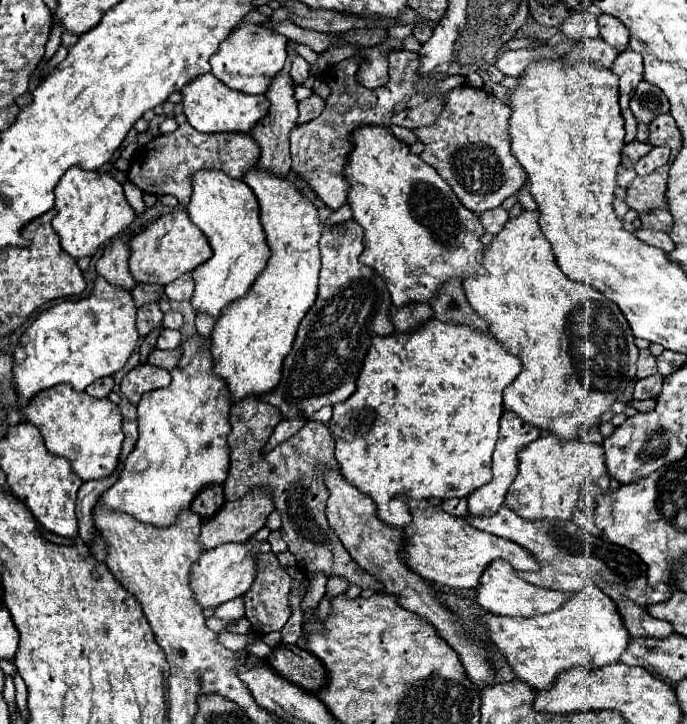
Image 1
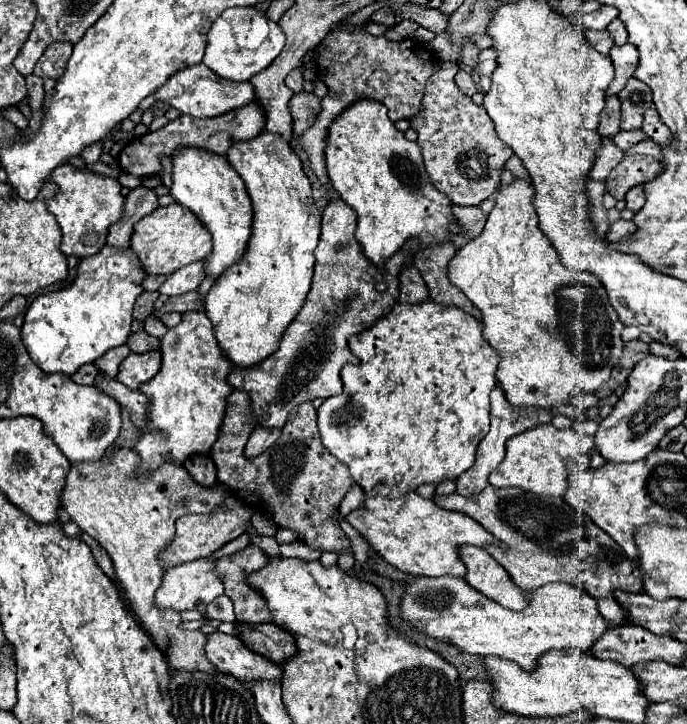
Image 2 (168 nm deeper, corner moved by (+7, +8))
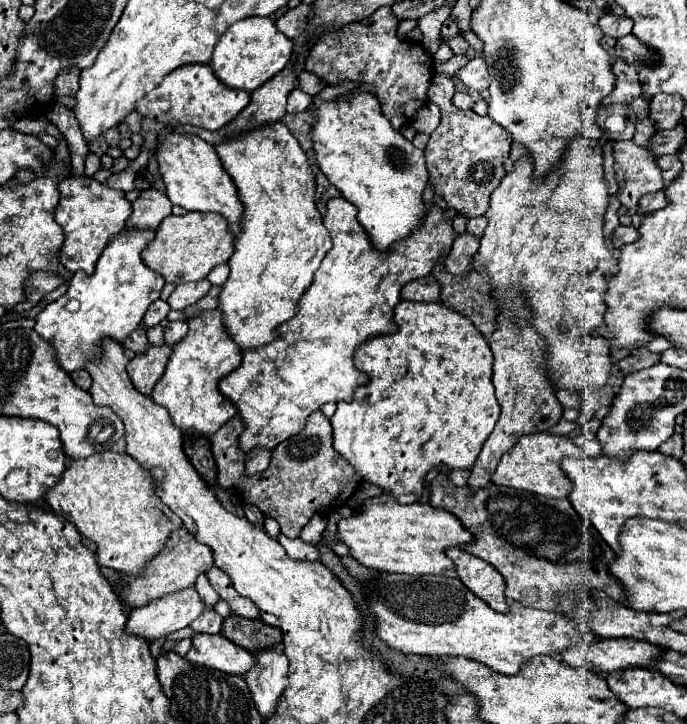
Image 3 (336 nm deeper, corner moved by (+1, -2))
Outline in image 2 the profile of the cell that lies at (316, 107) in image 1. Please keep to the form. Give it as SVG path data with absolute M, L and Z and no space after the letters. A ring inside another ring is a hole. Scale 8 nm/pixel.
M296 93L290 99L290 111L292 111L292 119L294 119L294 135L302 135L316 119L316 115L320 113L320 97L316 97L314 93Z

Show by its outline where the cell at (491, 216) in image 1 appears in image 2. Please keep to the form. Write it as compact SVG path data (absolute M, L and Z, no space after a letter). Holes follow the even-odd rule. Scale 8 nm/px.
M454 205L452 213L454 213L454 217L458 217L458 223L462 225L464 235L468 235L472 239L482 233L482 229L488 221L488 215L480 207L458 207L458 205Z

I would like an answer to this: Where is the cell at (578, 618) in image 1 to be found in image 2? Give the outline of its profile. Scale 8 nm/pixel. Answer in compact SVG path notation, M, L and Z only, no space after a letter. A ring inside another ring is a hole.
M416 577L404 591L400 613L404 621L428 637L450 641L466 653L510 659L526 671L534 671L538 659L552 649L590 651L608 629L606 619L598 613L598 603L580 587L550 583L528 591L528 597L530 605L524 611L510 611L472 589L464 579Z

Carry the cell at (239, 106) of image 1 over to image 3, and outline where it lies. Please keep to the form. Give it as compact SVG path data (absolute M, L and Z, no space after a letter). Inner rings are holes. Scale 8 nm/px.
M184 65L176 71L168 73L164 81L152 89L140 103L136 105L136 113L142 117L156 119L168 127L180 127L180 125L194 125L208 131L216 131L226 127L230 121L236 119L236 115L248 105L250 93L240 89L230 89L228 85L220 83L212 71L210 65Z

